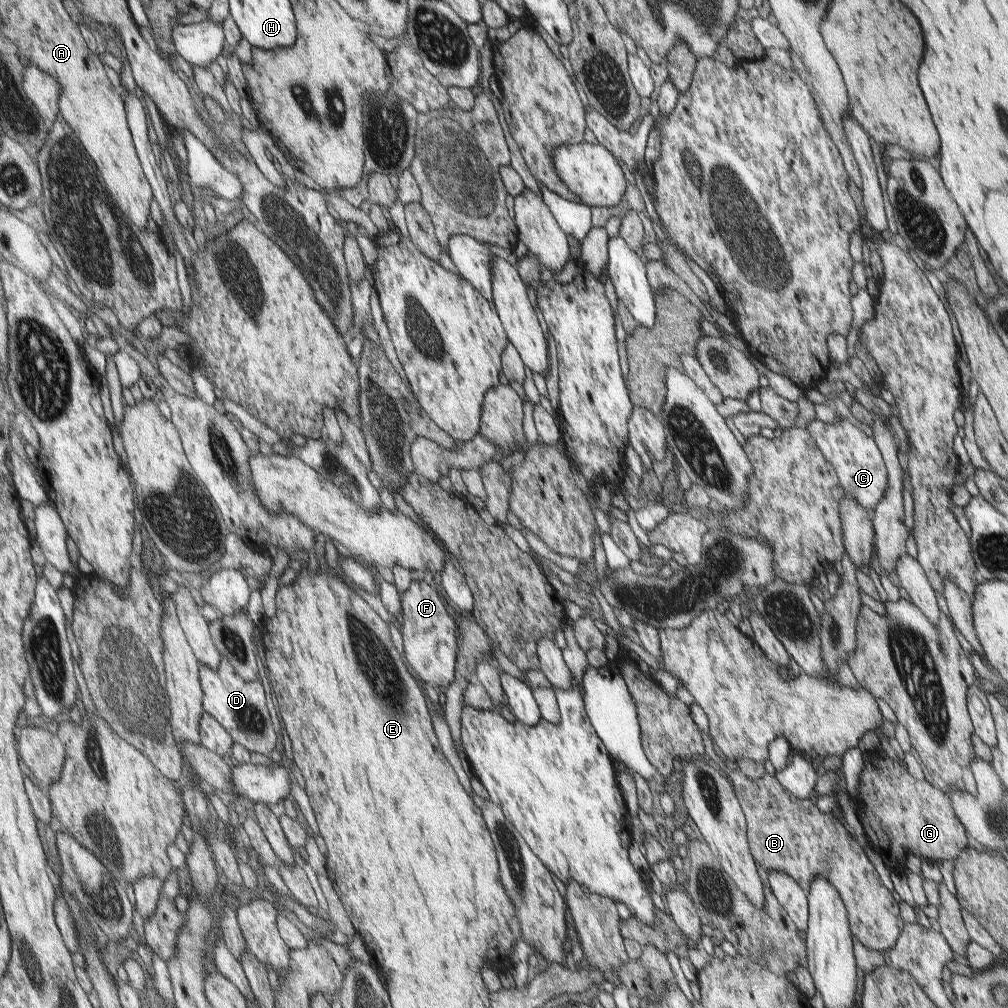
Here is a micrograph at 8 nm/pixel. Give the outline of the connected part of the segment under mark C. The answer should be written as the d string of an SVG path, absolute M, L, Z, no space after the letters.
M842 417L833 424L825 424L818 419L811 420L806 431L818 446L823 458L833 466L835 476L845 494L851 496L861 508L873 511L889 486L886 466L883 466L884 460L881 460L882 453L879 452L878 446L873 444L873 440Z

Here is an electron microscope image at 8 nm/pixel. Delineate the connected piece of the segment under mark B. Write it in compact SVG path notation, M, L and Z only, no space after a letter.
M739 769L727 771L727 779L735 792L737 802L744 814L747 826L747 846L755 863L767 871L786 872L803 889L808 889L815 878L825 876L827 881L842 894L842 900L851 918L851 929L857 939L865 948L872 951L883 952L893 948L895 940L899 938L899 932L903 928L899 912L897 912L897 902L893 900L891 892L879 882L877 872L873 870L871 862L863 854L855 838L851 837L843 827L843 822L831 816L830 812L819 812L812 797L799 800L791 796L774 776L765 773L765 776L757 780L749 780L743 776Z

